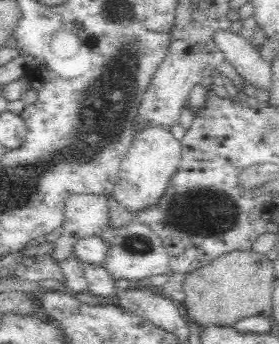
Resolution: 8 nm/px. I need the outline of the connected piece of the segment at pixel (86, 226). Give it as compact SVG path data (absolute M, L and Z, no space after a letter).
M91 192L67 195L63 199L64 220L54 248L48 251L49 260L61 265L73 256L73 243L77 239L95 235L97 229L108 225L108 205L104 194Z

